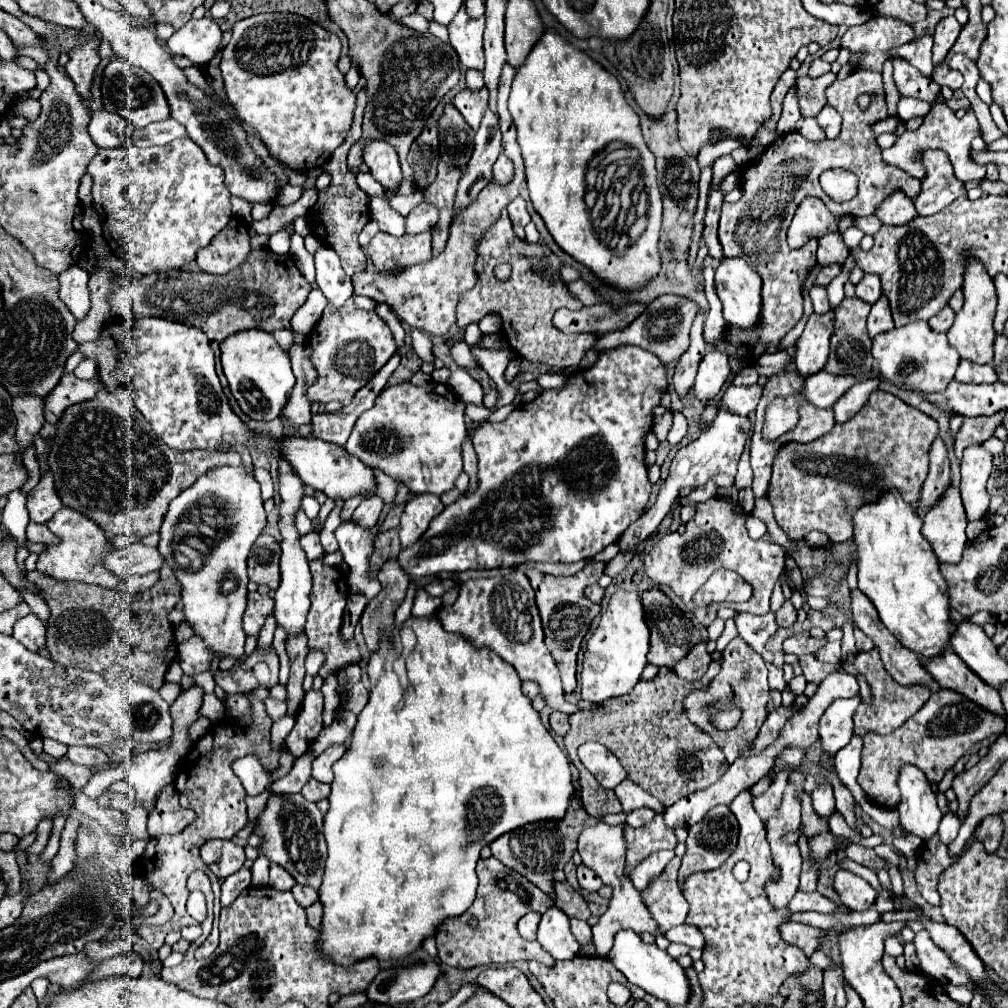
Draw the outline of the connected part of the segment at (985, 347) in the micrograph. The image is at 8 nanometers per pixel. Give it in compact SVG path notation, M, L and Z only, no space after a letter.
M964 260L964 306L956 314L954 326L948 330L948 342L958 350L960 358L972 360L976 364L990 364L994 356L994 338L996 332L992 328L992 320L996 314L996 288L992 278L988 276L984 264L980 260Z

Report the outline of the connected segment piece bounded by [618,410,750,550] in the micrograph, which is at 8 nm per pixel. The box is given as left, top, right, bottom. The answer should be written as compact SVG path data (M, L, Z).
M718 410L714 422L694 442L690 442L688 446L684 446L676 452L676 456L670 464L668 476L658 490L654 506L650 506L644 512L644 516L640 516L640 520L632 522L632 526L628 526L624 536L620 536L620 540L618 540L620 550L632 548L640 540L644 540L648 534L652 534L656 530L656 526L660 524L660 520L668 514L674 498L678 498L682 488L692 488L692 490L700 488L718 472L724 472L728 476L736 476L738 462L740 462L740 456L744 452L746 440L748 440L748 432L750 432L750 420L746 416L736 416L736 414L730 414L728 410Z

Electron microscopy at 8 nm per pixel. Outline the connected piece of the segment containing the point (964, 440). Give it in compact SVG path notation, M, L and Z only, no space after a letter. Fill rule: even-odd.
M1000 410L992 416L976 416L976 418L966 418L960 432L956 434L956 442L954 442L954 448L956 448L956 456L960 458L962 456L962 450L972 446L972 444L978 444L982 440L988 440L990 436L994 436L996 428L1002 424L1004 420L1004 414L1006 410Z

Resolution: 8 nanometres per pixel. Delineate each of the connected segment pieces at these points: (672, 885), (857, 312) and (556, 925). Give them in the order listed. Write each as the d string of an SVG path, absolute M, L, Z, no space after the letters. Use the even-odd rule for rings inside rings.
M674 858L662 876L652 880L648 890L642 894L644 904L648 906L652 918L660 924L662 932L684 922L688 914L688 902L676 884L676 874L680 868L680 860Z
M844 298L838 308L834 308L836 324L834 334L830 338L830 356L828 364L824 366L824 372L830 372L834 376L860 376L860 372L872 370L872 354L870 354L870 338L866 332L866 318L870 312L870 304L864 304L860 298Z
M548 908L538 924L538 938L536 938L546 952L550 952L556 960L572 958L580 952L578 942L570 934L568 916L560 912L560 908Z

